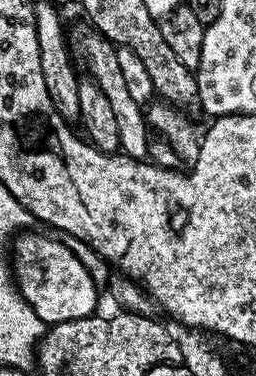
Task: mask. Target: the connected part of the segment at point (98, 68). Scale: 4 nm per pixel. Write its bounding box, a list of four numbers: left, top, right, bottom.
[68,24,150,159]

